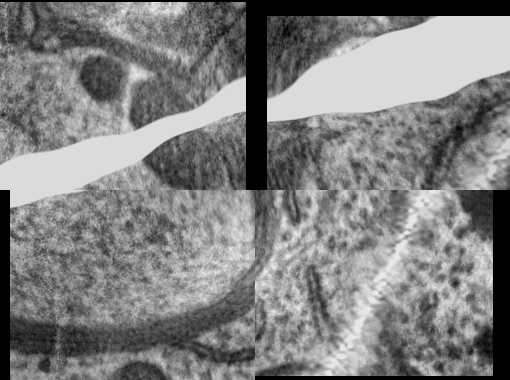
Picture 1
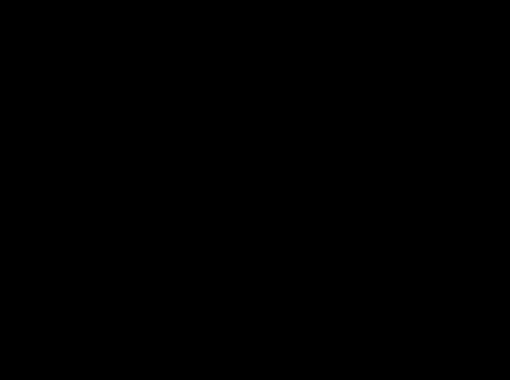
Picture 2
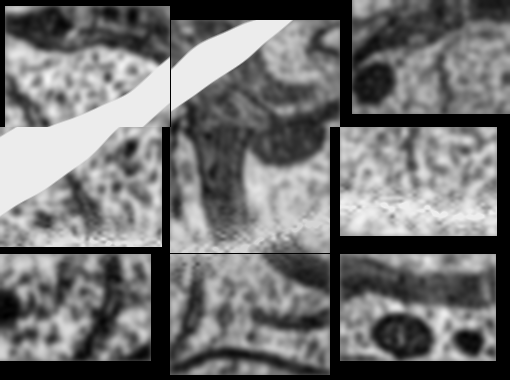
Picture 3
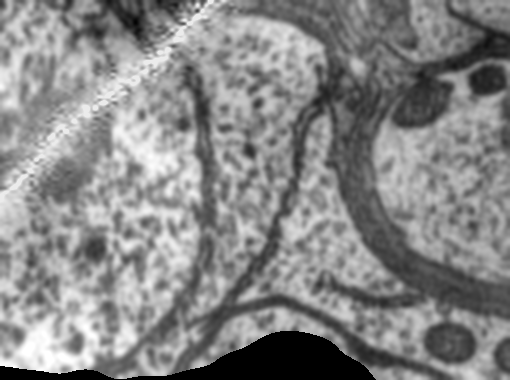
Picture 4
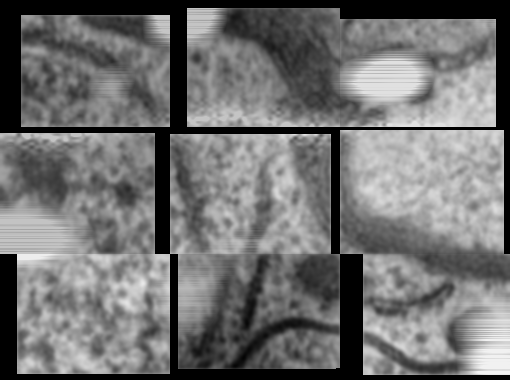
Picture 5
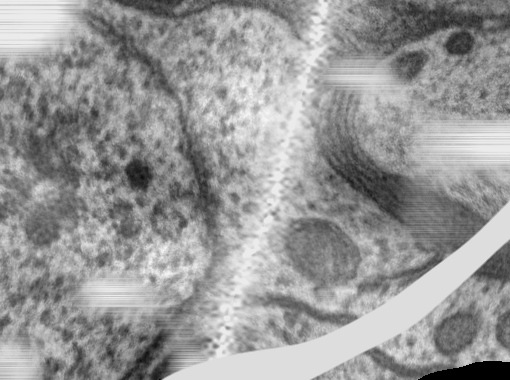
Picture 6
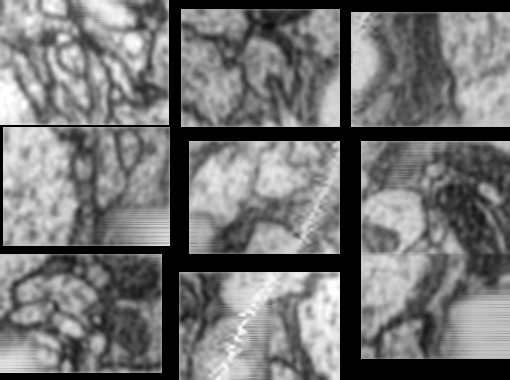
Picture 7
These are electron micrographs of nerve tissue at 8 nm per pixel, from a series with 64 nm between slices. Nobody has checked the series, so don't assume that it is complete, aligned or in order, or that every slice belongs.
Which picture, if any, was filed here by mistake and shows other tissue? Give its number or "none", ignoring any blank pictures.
7

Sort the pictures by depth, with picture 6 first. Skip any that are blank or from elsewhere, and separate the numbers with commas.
6, 5, 4, 3, 1

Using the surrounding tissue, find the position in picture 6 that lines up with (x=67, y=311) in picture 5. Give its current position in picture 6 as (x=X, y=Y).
(x=49, y=299)

